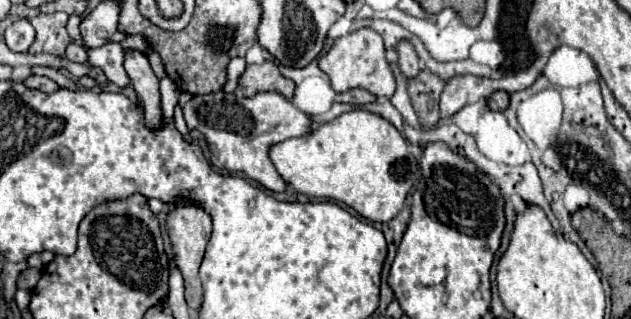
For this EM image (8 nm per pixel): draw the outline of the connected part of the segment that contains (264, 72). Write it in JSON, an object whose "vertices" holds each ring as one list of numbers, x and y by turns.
{"vertices":[[274,62,248,64,242,76,238,78,238,88,244,96,254,96,266,90,280,92,288,100,294,96,294,82,284,78]]}

